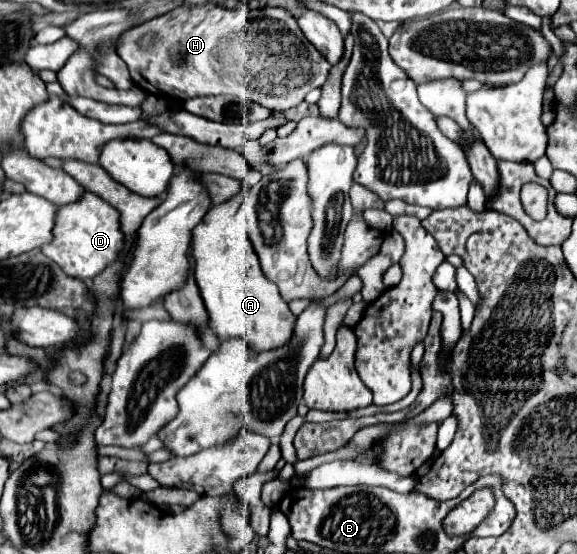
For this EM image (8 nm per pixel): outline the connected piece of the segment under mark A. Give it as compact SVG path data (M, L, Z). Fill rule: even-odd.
M231 198L221 206L213 206L193 230L191 256L195 260L195 280L213 334L219 340L243 338L255 352L267 352L289 342L295 328L295 316L281 298L277 286L263 274L251 240L235 218L239 204L241 198Z

